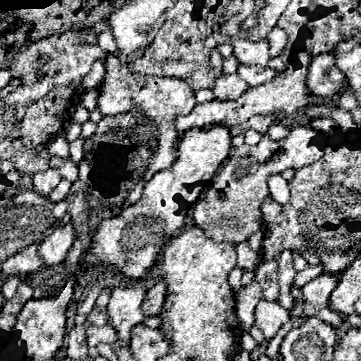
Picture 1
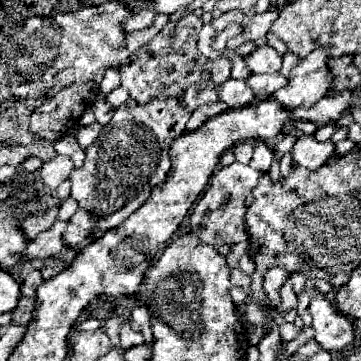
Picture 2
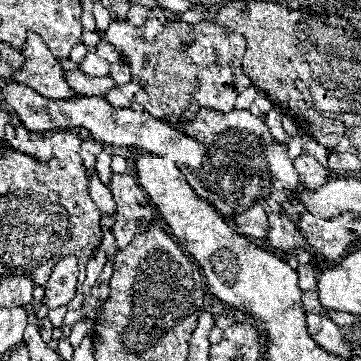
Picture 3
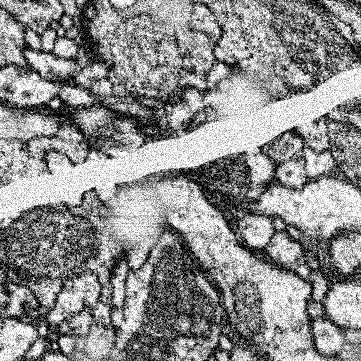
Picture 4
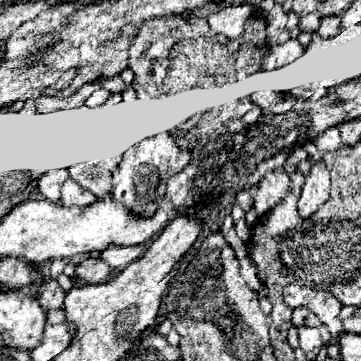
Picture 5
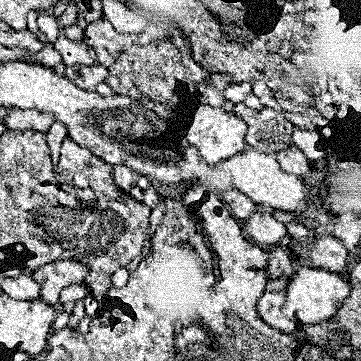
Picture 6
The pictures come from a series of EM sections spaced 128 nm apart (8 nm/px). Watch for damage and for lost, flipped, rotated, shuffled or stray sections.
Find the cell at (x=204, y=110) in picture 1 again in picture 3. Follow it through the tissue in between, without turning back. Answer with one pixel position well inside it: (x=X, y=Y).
(x=41, y=70)

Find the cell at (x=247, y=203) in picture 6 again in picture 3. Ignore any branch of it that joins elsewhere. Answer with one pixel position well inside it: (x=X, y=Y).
(x=253, y=225)

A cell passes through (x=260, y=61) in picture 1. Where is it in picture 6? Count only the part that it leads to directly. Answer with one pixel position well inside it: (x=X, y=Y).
(x=76, y=52)

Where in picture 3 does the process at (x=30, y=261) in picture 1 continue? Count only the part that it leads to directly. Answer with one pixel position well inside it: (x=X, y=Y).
(x=283, y=235)

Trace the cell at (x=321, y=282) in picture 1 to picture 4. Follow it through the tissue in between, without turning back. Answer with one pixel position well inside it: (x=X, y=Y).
(x=1, y=341)

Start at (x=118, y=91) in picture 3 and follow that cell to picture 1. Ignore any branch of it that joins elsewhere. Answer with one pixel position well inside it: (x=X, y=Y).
(x=228, y=87)

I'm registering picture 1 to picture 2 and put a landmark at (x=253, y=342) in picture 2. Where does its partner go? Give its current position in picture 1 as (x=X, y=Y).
(x=260, y=330)

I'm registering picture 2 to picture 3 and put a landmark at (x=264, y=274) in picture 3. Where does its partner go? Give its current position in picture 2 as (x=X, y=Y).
(x=82, y=277)

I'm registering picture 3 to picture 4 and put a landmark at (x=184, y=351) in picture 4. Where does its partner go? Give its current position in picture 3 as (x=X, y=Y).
(x=163, y=328)

